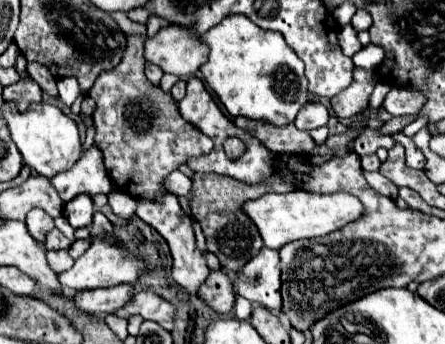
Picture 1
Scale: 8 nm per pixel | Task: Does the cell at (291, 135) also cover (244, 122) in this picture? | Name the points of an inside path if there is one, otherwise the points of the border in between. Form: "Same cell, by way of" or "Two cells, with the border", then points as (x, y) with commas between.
Same cell, by way of (268, 130)

